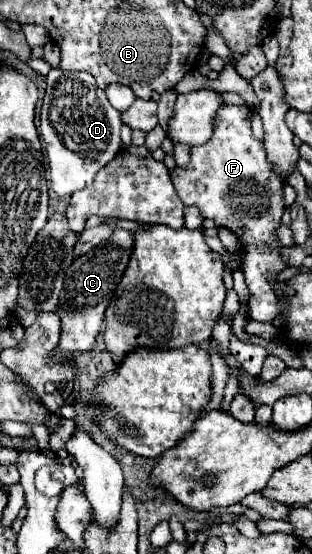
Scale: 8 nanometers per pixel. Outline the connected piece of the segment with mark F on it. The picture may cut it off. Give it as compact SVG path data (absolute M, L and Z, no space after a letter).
M220 107L214 121L214 137L208 143L191 149L190 163L170 171L176 193L184 205L198 207L206 219L212 219L218 227L230 229L240 237L240 271L244 273L250 291L250 315L256 321L272 321L278 315L278 307L276 293L268 285L266 273L278 273L288 267L280 255L284 245L276 239L276 229L280 227L282 213L286 209L284 179L272 171L264 151L264 141L258 141L252 135L248 107Z

